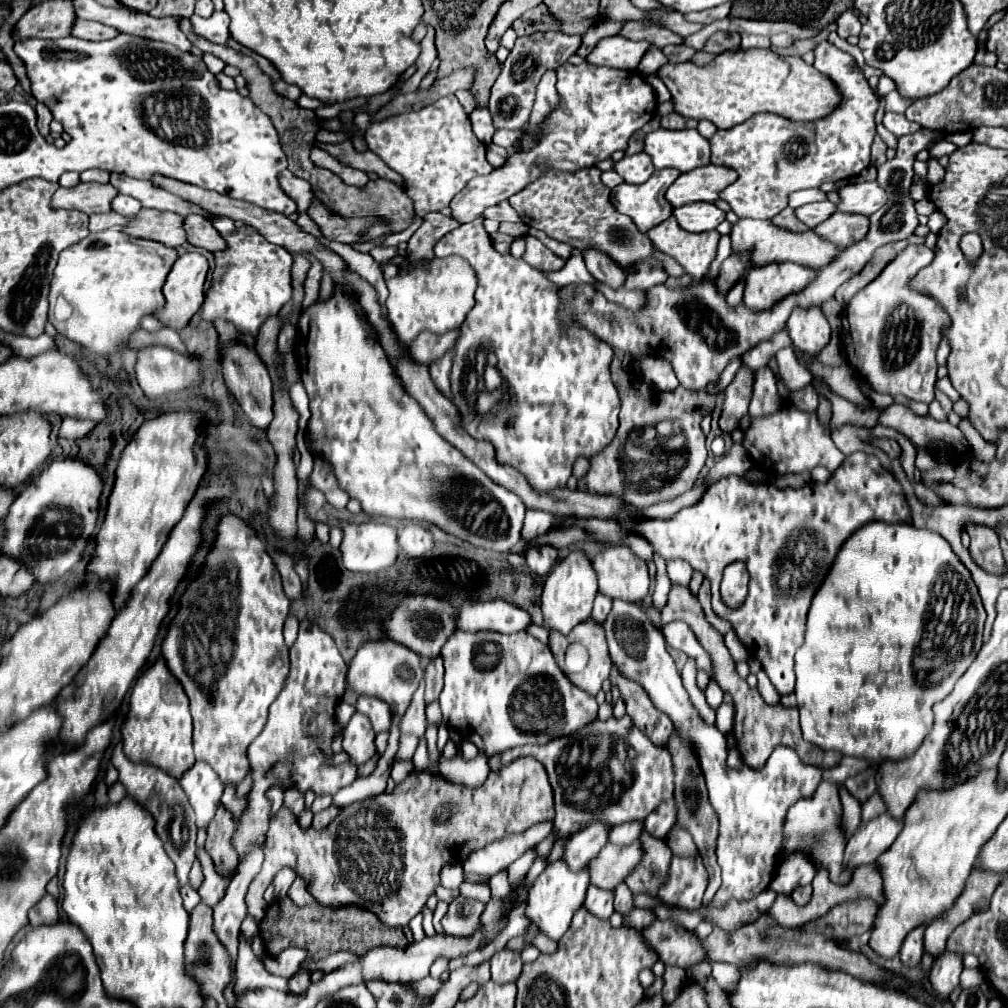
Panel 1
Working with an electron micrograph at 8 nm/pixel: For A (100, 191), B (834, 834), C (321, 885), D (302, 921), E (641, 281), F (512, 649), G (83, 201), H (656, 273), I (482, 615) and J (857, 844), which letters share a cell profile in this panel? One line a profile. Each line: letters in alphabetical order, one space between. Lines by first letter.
A G
B
C
D
E H
F
I
J

